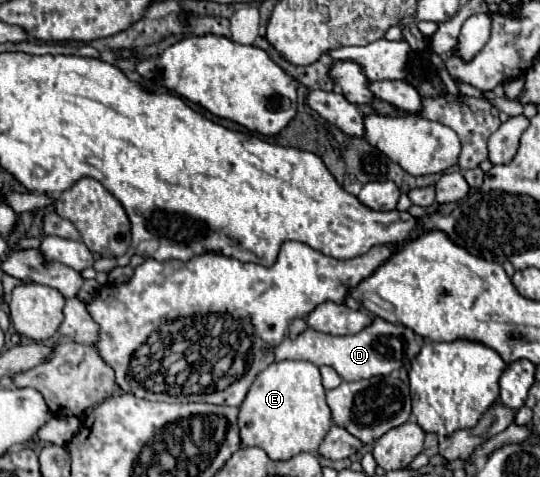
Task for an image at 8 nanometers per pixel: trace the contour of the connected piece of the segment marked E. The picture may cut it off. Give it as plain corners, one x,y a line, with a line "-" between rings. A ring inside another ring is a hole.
275,361
253,381
239,411
241,441
261,447
271,459
285,461
301,451
315,453
331,427
319,367
309,361

